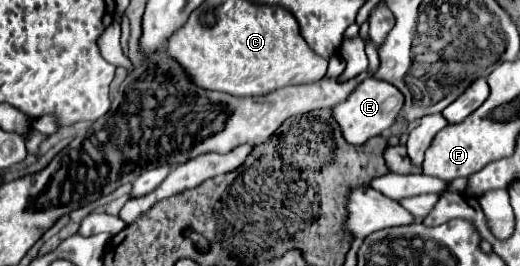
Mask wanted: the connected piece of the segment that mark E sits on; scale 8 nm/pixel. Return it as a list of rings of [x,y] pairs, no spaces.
[[[368,77],[366,81],[362,81],[362,85],[358,85],[358,89],[354,89],[354,93],[350,93],[346,101],[334,107],[334,119],[342,127],[342,133],[346,133],[346,141],[352,141],[352,145],[362,145],[370,137],[380,135],[382,131],[392,127],[402,111],[402,105],[404,95],[394,85],[376,77]]]

